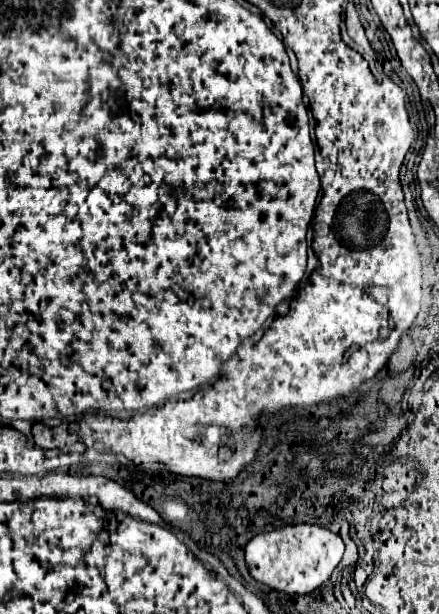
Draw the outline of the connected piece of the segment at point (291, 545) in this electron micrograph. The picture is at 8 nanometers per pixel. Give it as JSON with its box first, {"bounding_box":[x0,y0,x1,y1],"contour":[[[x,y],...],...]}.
{"bounding_box":[246,525,342,595],"contour":[[[288,525],[270,533],[260,533],[246,545],[246,565],[250,575],[274,591],[286,595],[310,595],[320,589],[340,563],[342,539],[318,525]]]}

